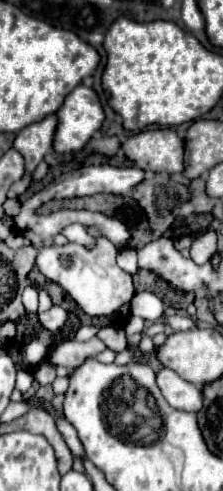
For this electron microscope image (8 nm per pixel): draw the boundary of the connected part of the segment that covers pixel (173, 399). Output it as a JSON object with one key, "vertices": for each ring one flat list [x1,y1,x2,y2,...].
{"vertices":[[163,367,157,373,157,385,171,407,193,413,201,409,201,391,193,383,181,379,175,371]]}

